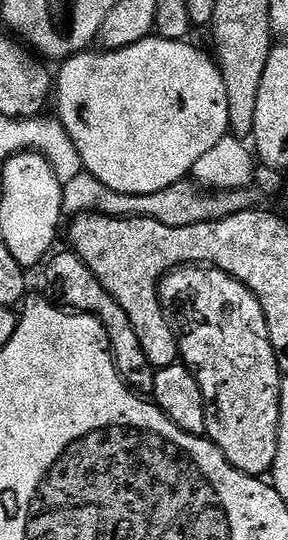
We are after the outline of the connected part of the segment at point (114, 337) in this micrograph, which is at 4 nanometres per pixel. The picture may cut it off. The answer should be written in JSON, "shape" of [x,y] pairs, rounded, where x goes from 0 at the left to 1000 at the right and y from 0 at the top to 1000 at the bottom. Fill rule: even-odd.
{"shape":[[[247,465],[226,469],[184,467],[149,485],[153,498],[153,543],[149,548],[198,569],[219,569],[257,580],[316,580],[354,598],[354,606],[375,622],[375,633],[389,644],[389,667],[403,672],[403,685],[417,700],[465,728],[521,731],[535,724],[535,694],[542,681],[507,665],[507,650],[493,650],[493,633],[479,628],[479,613],[451,598],[438,576],[410,569],[410,554],[354,531],[347,519],[299,494],[299,487]]]}

